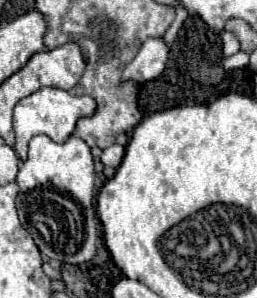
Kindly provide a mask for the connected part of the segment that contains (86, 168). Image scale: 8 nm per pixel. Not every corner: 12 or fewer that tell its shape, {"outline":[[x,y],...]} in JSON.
{"outline":[[29,143],[17,211],[39,251],[93,259],[89,145]]}

